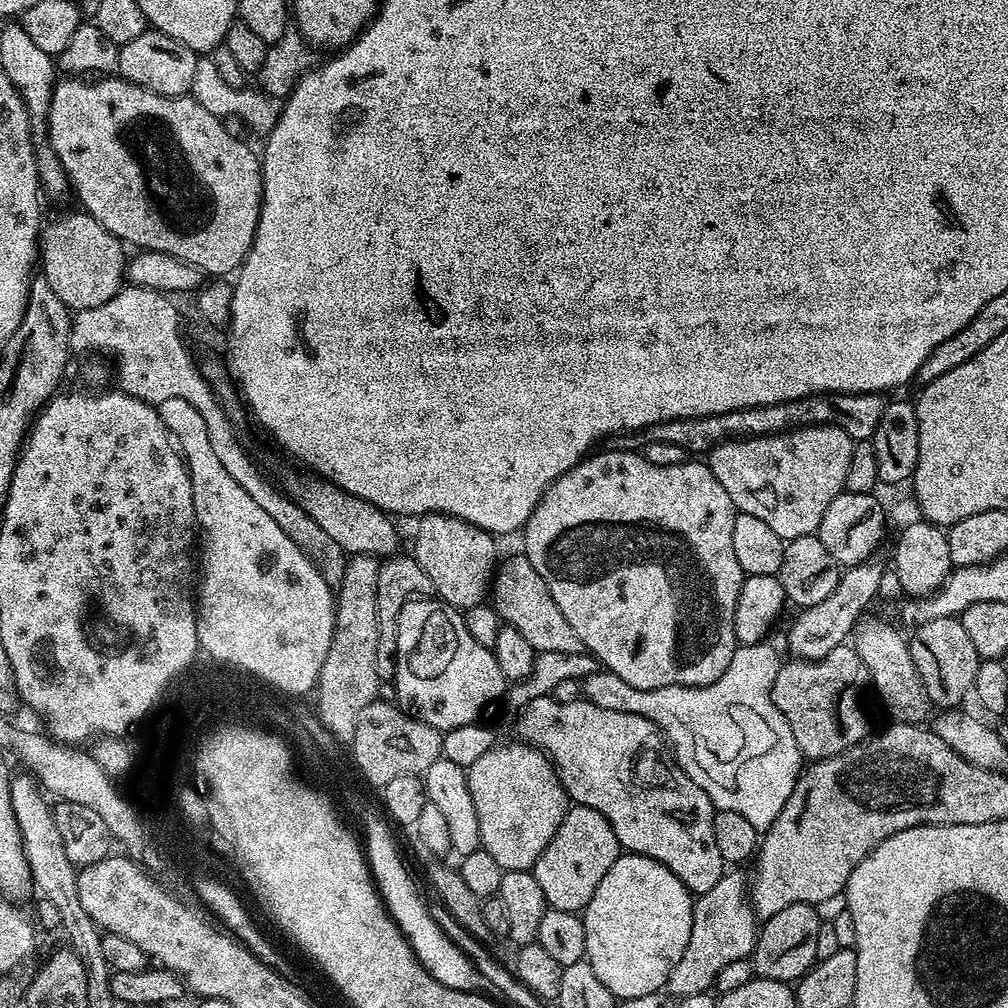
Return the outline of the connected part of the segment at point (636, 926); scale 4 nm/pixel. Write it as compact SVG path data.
M621 854L614 866L606 870L606 878L598 882L594 898L590 898L582 913L586 930L584 955L594 974L598 974L598 982L602 982L617 1001L642 998L651 992L661 991L667 985L674 966L690 942L694 896L688 893L688 886L662 862L631 854Z

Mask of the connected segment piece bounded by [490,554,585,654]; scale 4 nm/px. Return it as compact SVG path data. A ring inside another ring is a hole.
M517 554L495 569L490 585L490 603L507 627L518 630L536 653L578 654L585 651L582 638L574 634L570 622L558 610L558 602L550 598L550 586L542 582L542 574L530 566L527 556Z

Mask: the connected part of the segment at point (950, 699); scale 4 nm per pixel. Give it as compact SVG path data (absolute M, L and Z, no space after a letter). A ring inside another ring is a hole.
M955 616L925 620L915 625L916 633L908 640L910 658L920 675L924 693L940 710L956 710L961 707L964 695L973 691L972 683L981 663L978 650L970 643L970 637L962 622Z

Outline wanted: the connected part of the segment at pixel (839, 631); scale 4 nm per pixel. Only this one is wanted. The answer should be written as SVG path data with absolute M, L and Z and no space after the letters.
M873 558L864 561L863 564L845 567L840 573L838 586L834 586L834 594L830 594L830 598L818 602L818 606L810 606L795 613L796 621L788 632L788 648L792 651L793 657L801 660L817 660L830 654L834 646L845 643L851 637L856 621L869 611L868 603L874 598L877 599L880 591L882 574L886 568L878 561L879 559Z

